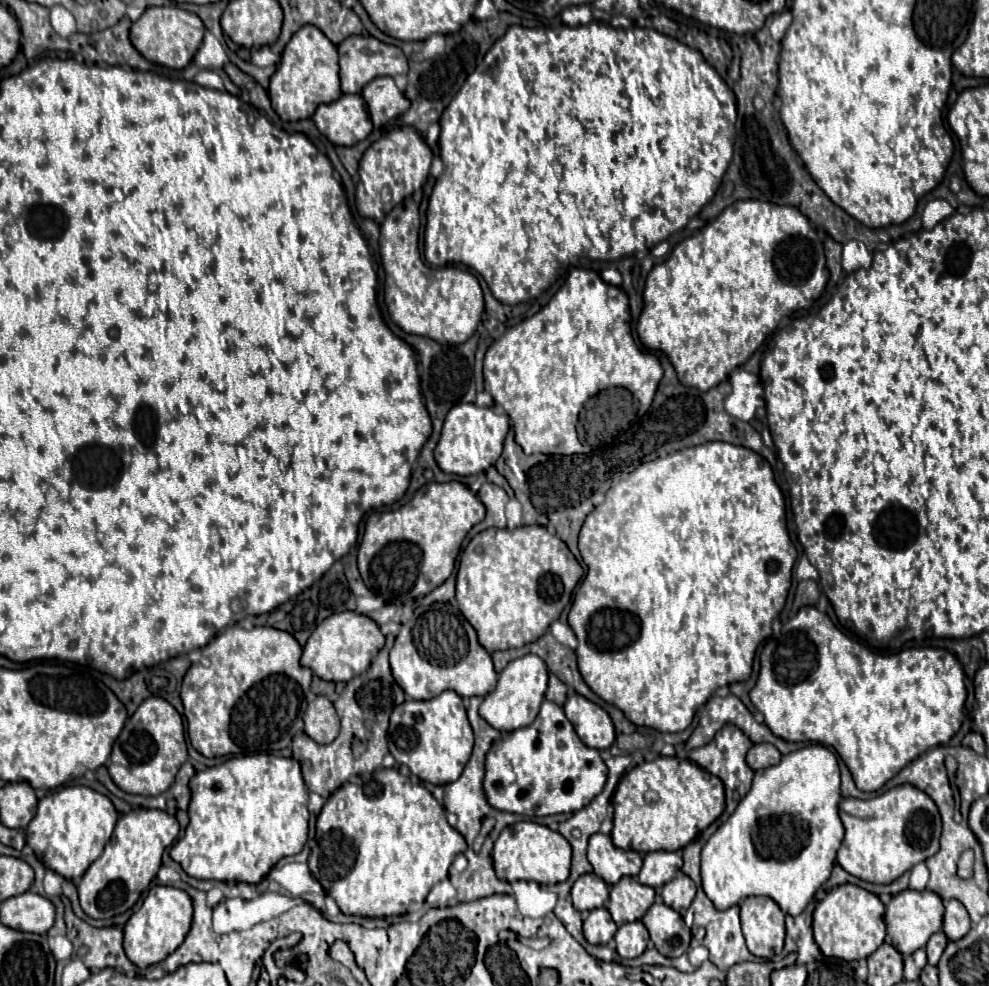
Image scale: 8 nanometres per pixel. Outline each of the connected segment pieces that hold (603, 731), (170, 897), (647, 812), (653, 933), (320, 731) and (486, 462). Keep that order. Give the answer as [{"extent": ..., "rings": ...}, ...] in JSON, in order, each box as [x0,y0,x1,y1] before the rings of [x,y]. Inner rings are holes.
[{"extent":[564,694,614,750],"rings":[[[572,694],[564,704],[566,718],[572,722],[580,740],[596,750],[610,748],[614,742],[614,726],[610,716],[584,696]]]},{"extent":[124,884,192,968],"rings":[[[160,884],[150,888],[142,908],[136,914],[132,914],[124,926],[124,952],[128,960],[138,968],[148,968],[152,964],[162,962],[170,952],[174,952],[182,944],[186,932],[190,930],[190,922],[192,900],[184,890]]]},{"extent":[612,756,724,852],"rings":[[[660,756],[634,766],[612,796],[614,828],[612,842],[624,850],[676,852],[698,836],[698,824],[708,828],[724,810],[724,786],[690,760]]]},{"extent":[642,902,690,958],"rings":[[[656,902],[642,918],[656,950],[668,958],[682,956],[690,946],[690,928],[670,906]]]},{"extent":[304,696,340,744],"rings":[[[316,696],[304,714],[304,732],[318,744],[330,744],[340,730],[340,718],[326,696]]]},{"extent":[434,404,508,476],"rings":[[[456,404],[444,420],[444,428],[434,450],[440,470],[458,476],[470,476],[486,472],[502,454],[504,438],[508,432],[508,416],[498,414],[492,408],[480,408],[476,404]]]}]

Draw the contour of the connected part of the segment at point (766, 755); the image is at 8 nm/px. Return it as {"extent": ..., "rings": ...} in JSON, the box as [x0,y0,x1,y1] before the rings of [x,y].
{"extent":[746,744,782,770],"rings":[[[752,744],[752,748],[746,754],[746,764],[752,770],[762,770],[778,764],[782,754],[772,744]]]}

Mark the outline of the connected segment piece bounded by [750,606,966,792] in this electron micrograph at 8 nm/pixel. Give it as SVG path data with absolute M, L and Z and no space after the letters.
M804 606L800 608L800 612L788 620L782 630L780 636L776 640L768 640L762 648L760 654L760 674L758 674L758 684L750 690L750 700L756 706L756 710L764 716L764 724L778 736L784 738L788 742L818 742L824 746L832 746L838 756L844 760L844 764L848 766L856 786L864 792L874 792L880 790L890 778L894 778L904 766L908 766L912 760L916 760L922 752L926 752L932 746L940 746L940 744L948 744L950 738L960 730L962 724L962 712L964 712L964 702L966 702L966 686L964 686L964 670L962 664L958 664L956 656L952 656L946 650L940 648L908 648L908 650L900 650L898 654L874 654L868 648L864 648L860 642L852 642L846 634L842 634L834 622L828 618L828 614L816 610L814 606Z

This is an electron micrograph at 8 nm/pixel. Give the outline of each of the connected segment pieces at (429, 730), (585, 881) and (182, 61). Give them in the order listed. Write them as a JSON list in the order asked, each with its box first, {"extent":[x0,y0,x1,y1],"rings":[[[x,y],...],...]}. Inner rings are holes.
[{"extent":[388,690,474,786],"rings":[[[446,690],[432,700],[406,700],[398,708],[394,708],[390,716],[388,740],[390,754],[398,764],[408,766],[408,770],[420,780],[442,786],[458,780],[466,762],[470,760],[474,744],[462,698],[452,690]]]},{"extent":[572,874,608,912],"rings":[[[596,874],[580,876],[572,886],[572,902],[580,912],[602,908],[608,902],[608,886]]]},{"extent":[130,6,204,70],"rings":[[[174,6],[146,8],[146,12],[136,22],[132,22],[132,28],[130,28],[130,40],[146,60],[154,64],[162,64],[166,68],[174,68],[174,70],[186,68],[192,62],[202,42],[202,36],[204,36],[202,20],[196,14]]]}]

